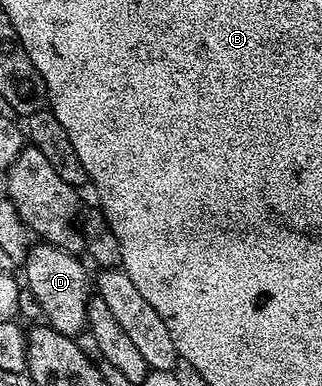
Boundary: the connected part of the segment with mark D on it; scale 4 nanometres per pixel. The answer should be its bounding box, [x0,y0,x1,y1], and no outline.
[25,242,93,338]

